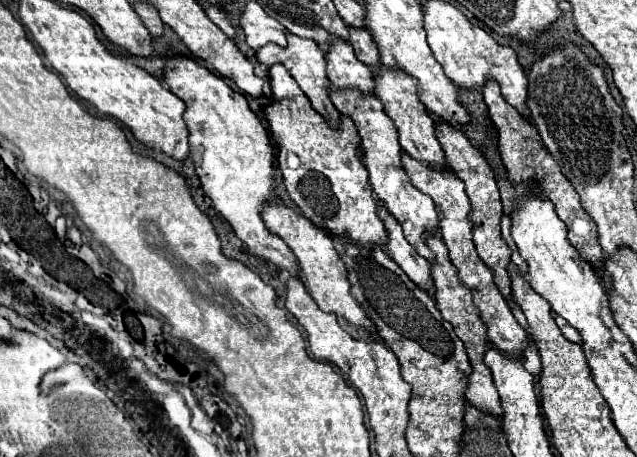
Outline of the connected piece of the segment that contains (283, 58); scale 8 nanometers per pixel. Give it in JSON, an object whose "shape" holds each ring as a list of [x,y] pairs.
{"shape":[[[288,33],[288,45],[286,45],[286,47],[280,47],[280,45],[276,45],[276,43],[268,43],[268,45],[264,45],[262,49],[258,49],[256,57],[258,57],[258,61],[260,61],[262,65],[266,65],[266,67],[270,67],[270,65],[274,65],[274,63],[282,63],[282,65],[288,69],[288,73],[296,79],[296,83],[300,85],[300,89],[306,93],[306,97],[310,99],[310,103],[318,109],[318,113],[324,115],[326,121],[328,121],[332,127],[338,127],[338,123],[340,123],[340,113],[338,113],[338,109],[334,107],[334,103],[330,101],[330,97],[328,97],[328,85],[330,85],[330,81],[328,81],[328,77],[326,77],[324,53],[322,53],[322,49],[320,49],[318,43],[314,43],[312,39],[304,39],[304,37],[298,37],[298,35]]]}

